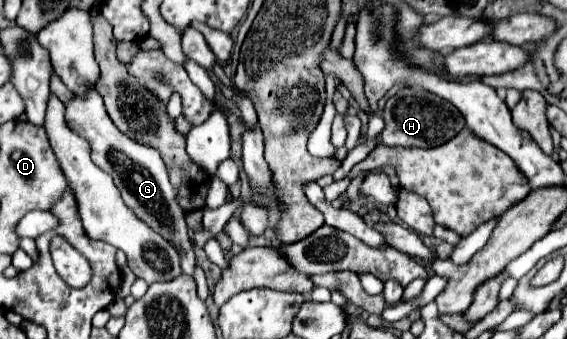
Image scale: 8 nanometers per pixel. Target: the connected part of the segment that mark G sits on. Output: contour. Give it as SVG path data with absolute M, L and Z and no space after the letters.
M88 87L84 95L74 95L70 101L64 103L66 107L66 123L68 127L84 137L92 147L92 161L104 169L116 183L116 187L122 193L122 199L126 205L144 221L148 223L156 233L160 233L166 241L172 245L182 247L182 271L186 275L194 275L194 251L192 241L188 237L188 227L184 221L184 211L176 203L176 189L168 181L168 173L164 167L164 161L160 159L160 153L152 147L144 147L132 139L128 139L124 133L116 129L112 119L108 117L102 97L94 87Z

